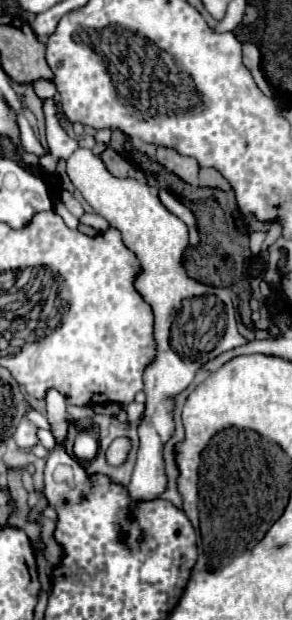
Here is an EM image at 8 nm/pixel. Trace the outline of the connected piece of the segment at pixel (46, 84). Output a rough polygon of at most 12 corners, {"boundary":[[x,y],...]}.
{"boundary":[[36,81],[34,91],[40,99],[54,97],[52,81]]}

